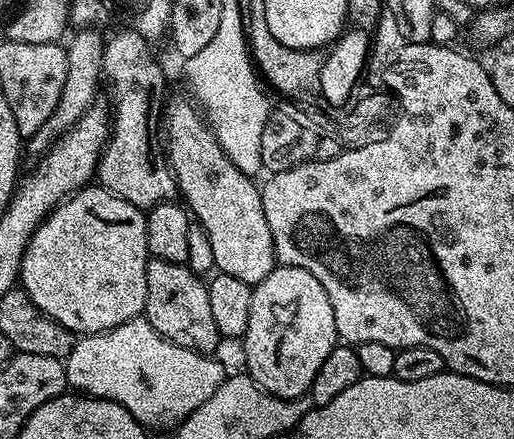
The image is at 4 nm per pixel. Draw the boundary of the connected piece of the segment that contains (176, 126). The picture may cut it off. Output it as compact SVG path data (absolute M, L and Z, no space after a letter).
M176 96L170 100L163 105L164 144L168 147L166 159L176 179L179 195L195 223L201 224L206 230L206 238L210 238L210 250L214 250L216 268L230 274L230 278L242 278L242 282L253 286L260 284L278 264L274 238L270 234L270 225L266 222L266 213L262 211L260 188L253 177L243 173L223 152L201 109L191 99L188 101Z

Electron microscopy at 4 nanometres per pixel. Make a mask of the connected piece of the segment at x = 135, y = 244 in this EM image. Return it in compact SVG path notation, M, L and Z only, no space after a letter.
M85 186L49 212L34 230L24 251L18 280L40 315L52 319L66 331L73 334L108 332L143 313L149 259L145 209L110 194L105 188Z

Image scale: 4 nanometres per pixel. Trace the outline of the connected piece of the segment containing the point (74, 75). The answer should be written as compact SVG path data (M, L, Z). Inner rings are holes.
M95 27L80 28L71 33L72 41L67 41L66 47L66 83L62 85L62 94L58 98L58 106L54 106L54 114L46 118L46 122L39 130L34 130L32 136L27 137L26 152L39 158L56 143L60 137L66 135L81 118L88 113L88 109L93 107L96 90L102 82L104 70L104 45L105 37L96 33Z

